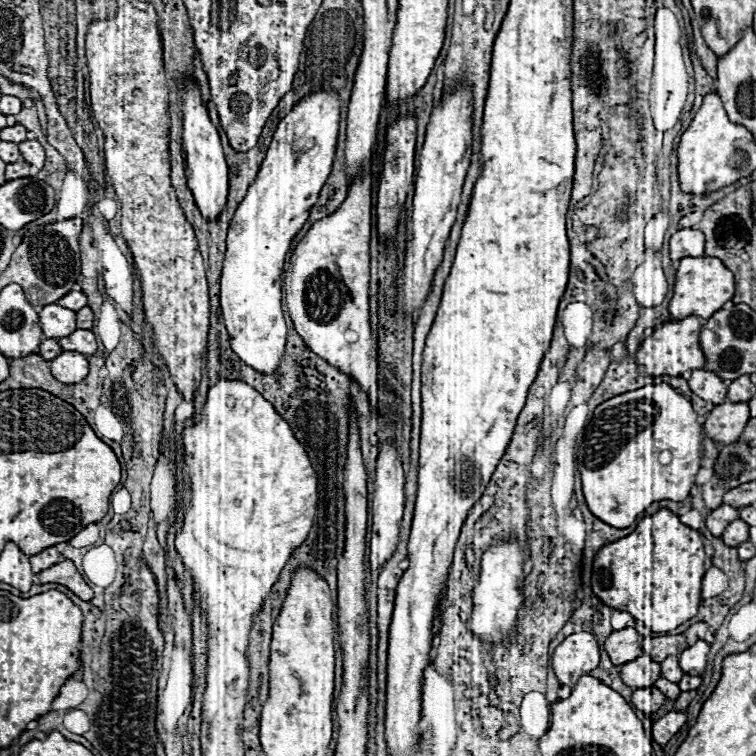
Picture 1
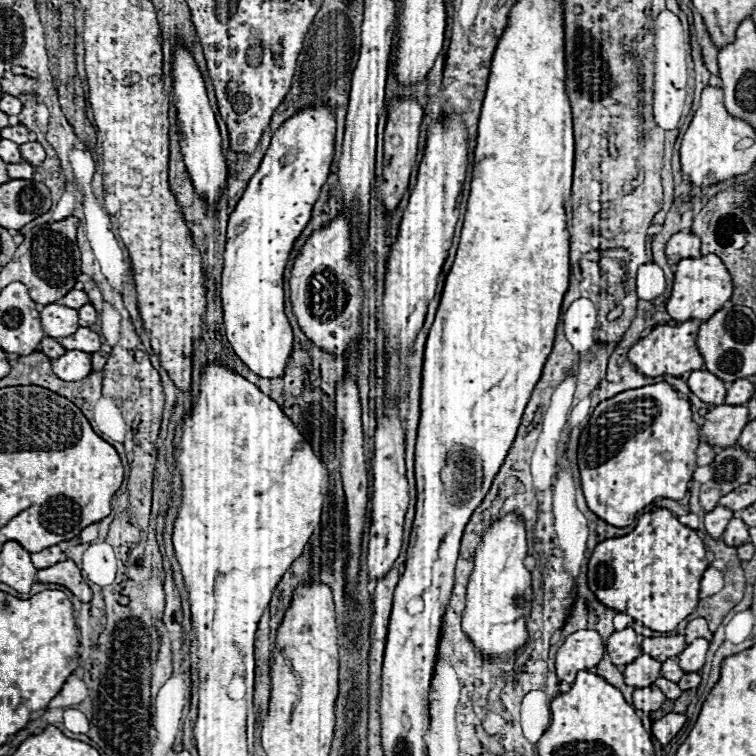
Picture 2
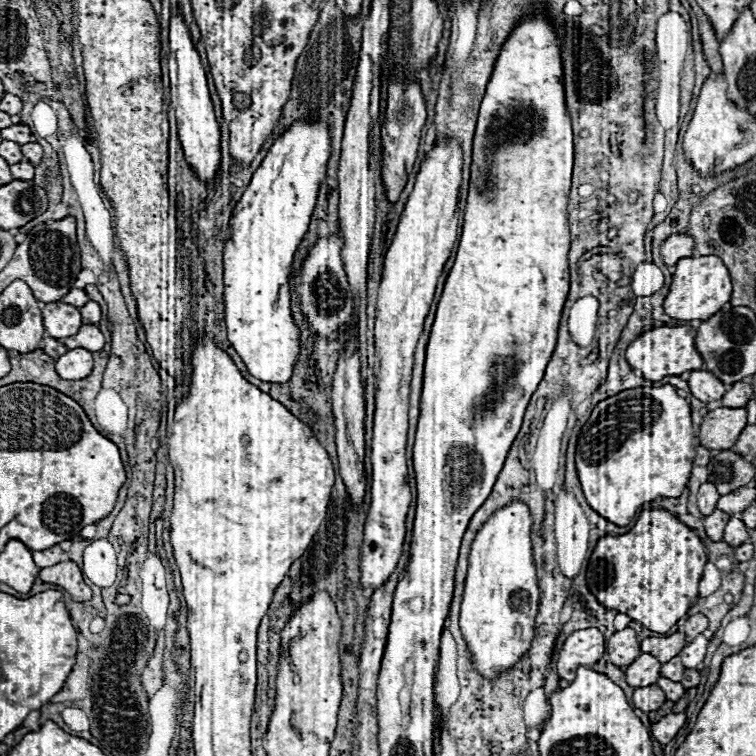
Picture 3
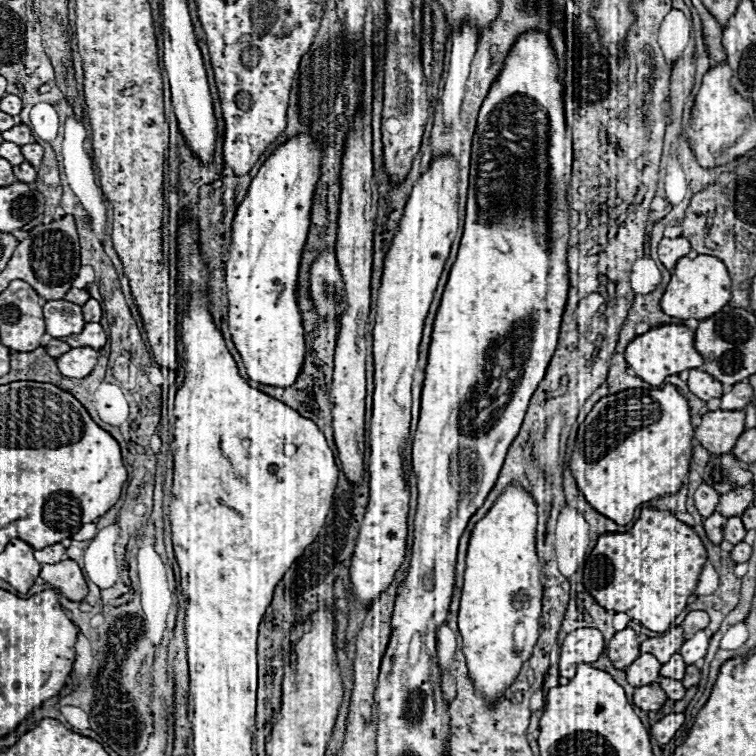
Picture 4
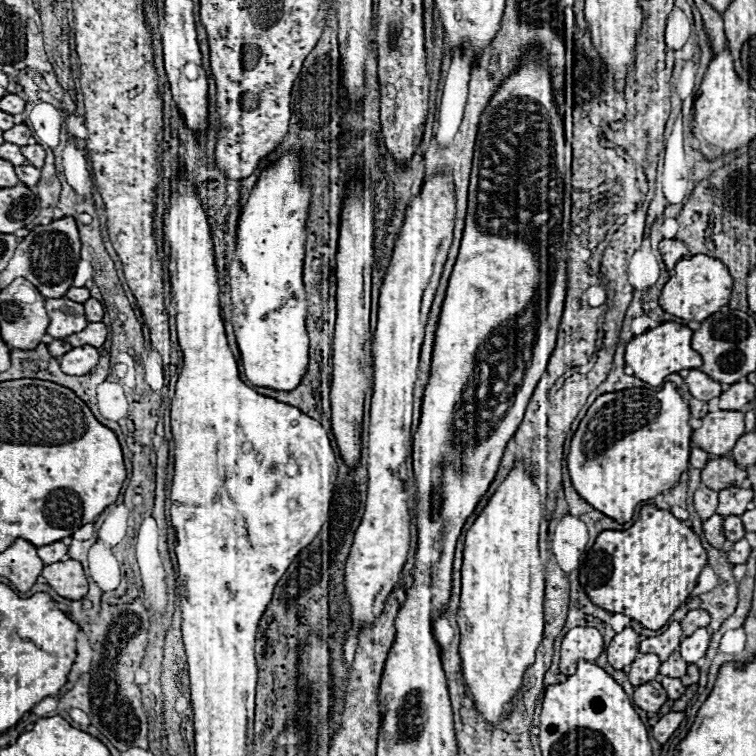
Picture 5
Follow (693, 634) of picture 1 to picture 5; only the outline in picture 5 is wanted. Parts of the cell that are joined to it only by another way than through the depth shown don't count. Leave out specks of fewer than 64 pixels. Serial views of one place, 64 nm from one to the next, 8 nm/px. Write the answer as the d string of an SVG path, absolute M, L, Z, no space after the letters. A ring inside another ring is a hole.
M696 608L696 610L690 610L690 612L686 614L686 618L684 618L680 624L682 624L684 634L690 636L696 628L706 628L706 626L710 624L710 614L708 614L706 610Z

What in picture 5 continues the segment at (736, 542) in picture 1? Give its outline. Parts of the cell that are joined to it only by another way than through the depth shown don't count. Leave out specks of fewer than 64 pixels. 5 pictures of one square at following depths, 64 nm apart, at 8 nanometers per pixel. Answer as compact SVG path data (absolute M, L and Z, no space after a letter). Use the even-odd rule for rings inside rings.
M726 516L724 518L724 536L726 536L726 540L736 542L736 540L744 538L744 534L746 534L746 530L744 530L742 520L738 516Z

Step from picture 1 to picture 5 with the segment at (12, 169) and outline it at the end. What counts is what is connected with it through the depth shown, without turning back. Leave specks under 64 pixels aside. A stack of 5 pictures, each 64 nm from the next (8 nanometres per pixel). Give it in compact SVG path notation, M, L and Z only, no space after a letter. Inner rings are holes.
M24 164L24 166L16 166L16 174L20 176L20 182L26 184L28 188L34 188L40 180L40 170L38 168L32 168L30 164Z

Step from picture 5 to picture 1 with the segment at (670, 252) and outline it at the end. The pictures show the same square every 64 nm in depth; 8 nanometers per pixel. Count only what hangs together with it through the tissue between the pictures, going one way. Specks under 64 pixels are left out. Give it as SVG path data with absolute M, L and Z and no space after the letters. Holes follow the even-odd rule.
M692 228L680 230L670 238L670 258L682 260L682 258L700 258L704 254L704 234Z

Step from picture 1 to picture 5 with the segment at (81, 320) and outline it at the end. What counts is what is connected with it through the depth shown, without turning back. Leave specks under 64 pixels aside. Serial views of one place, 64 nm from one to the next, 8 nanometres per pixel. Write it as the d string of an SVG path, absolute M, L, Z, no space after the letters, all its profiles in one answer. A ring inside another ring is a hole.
M88 298L88 300L84 302L84 310L86 310L88 322L92 322L92 320L102 320L102 316L104 316L104 306L102 306L102 302L98 302L96 298Z

